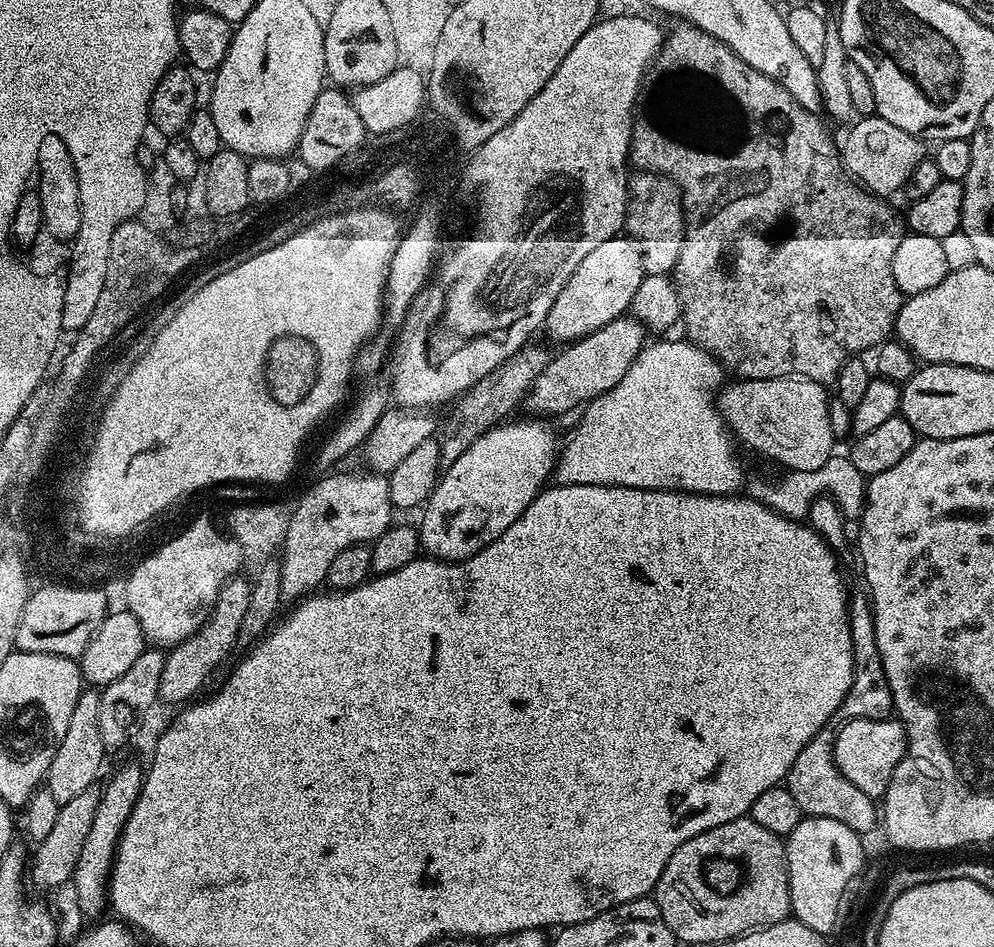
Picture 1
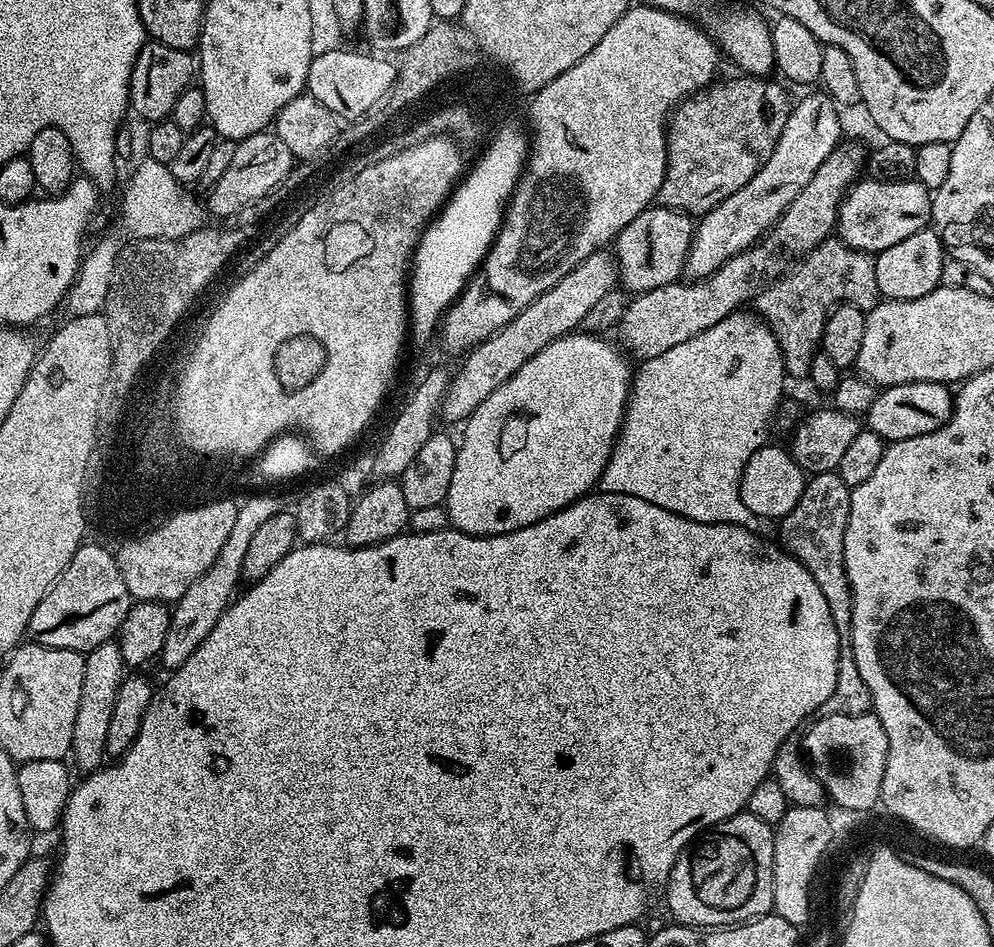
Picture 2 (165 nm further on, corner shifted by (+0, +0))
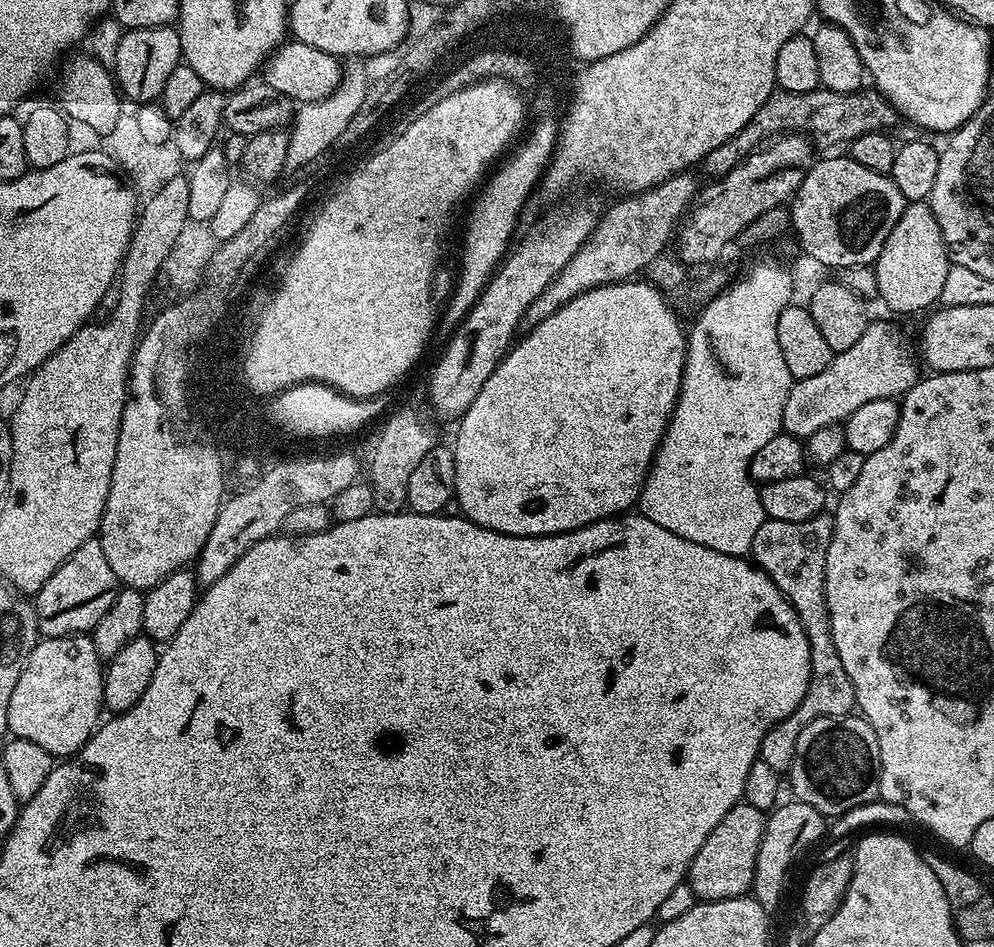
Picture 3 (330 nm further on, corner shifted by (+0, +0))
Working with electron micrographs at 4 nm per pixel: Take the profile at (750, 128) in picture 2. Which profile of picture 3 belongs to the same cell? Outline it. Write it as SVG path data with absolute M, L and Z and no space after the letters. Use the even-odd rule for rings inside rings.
M818 87L812 92L773 91L770 99L754 114L754 118L734 138L730 138L722 146L718 146L709 156L704 157L702 168L709 172L709 177L724 176L734 166L744 161L745 156L756 151L765 142L779 137L781 134L796 134L806 130L817 145L832 148L835 144L847 146L854 138L867 132L882 132L891 129L891 124L898 120L898 113L881 92L861 90L838 94Z

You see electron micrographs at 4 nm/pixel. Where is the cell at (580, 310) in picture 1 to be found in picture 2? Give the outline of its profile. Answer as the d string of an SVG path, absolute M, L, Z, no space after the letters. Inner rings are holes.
M649 206L630 226L616 235L614 259L618 269L618 280L629 293L649 292L658 286L675 284L684 272L688 251L692 245L693 217L673 208Z

